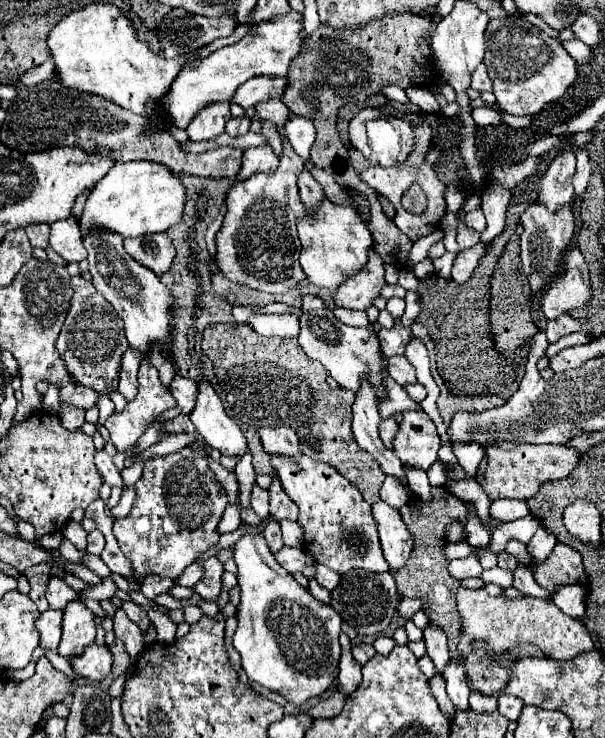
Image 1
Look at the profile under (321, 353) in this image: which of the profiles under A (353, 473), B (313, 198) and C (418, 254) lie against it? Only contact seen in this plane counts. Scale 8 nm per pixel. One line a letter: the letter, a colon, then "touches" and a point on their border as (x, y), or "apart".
A: touches (310, 357)
B: apart
C: apart

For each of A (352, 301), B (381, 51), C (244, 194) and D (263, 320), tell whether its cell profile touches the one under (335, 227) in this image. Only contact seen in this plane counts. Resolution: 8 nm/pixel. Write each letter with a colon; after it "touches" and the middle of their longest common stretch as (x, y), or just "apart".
A: touches (357, 272)
B: touches (371, 234)
C: touches (301, 246)
D: apart

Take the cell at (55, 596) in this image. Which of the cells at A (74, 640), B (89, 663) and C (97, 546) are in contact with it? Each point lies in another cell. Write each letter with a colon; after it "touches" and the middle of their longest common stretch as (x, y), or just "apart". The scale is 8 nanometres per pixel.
A: touches (69, 602)
B: apart
C: apart

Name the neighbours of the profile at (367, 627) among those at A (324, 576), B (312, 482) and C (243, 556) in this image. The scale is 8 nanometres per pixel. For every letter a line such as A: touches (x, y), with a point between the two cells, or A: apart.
A: touches (338, 583)
B: touches (367, 571)
C: touches (337, 612)

